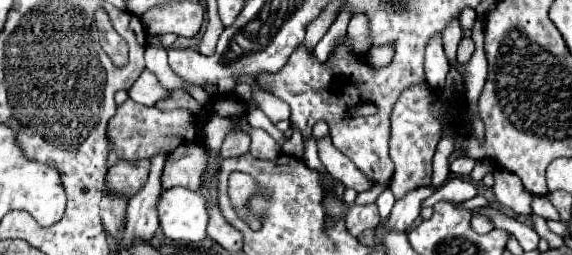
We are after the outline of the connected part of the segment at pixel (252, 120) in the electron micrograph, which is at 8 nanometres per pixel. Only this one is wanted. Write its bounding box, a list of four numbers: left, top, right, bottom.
[247,108,285,143]

